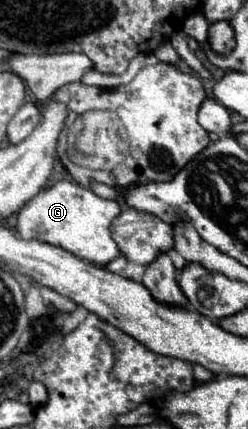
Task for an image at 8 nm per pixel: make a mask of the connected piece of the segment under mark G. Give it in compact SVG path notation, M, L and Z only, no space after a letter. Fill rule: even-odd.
M60 180L54 186L48 186L40 194L36 194L26 206L20 208L18 212L18 232L22 238L28 240L42 240L54 246L60 246L74 256L88 260L98 266L106 266L114 258L120 256L118 244L110 236L110 222L122 212L122 206L116 200L106 200L92 190Z

